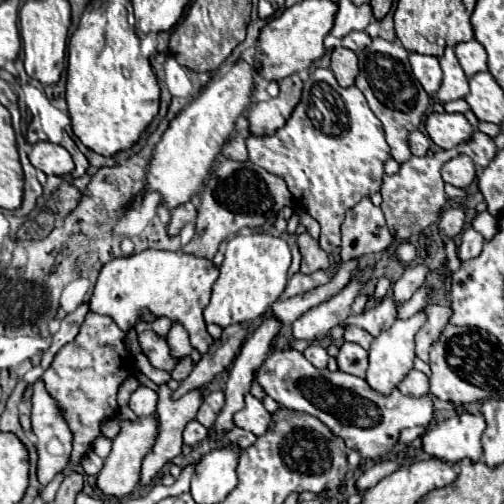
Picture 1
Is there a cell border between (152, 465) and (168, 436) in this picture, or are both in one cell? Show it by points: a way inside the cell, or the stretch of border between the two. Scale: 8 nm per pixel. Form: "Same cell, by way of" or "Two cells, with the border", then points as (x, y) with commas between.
Same cell, by way of (153, 463)

